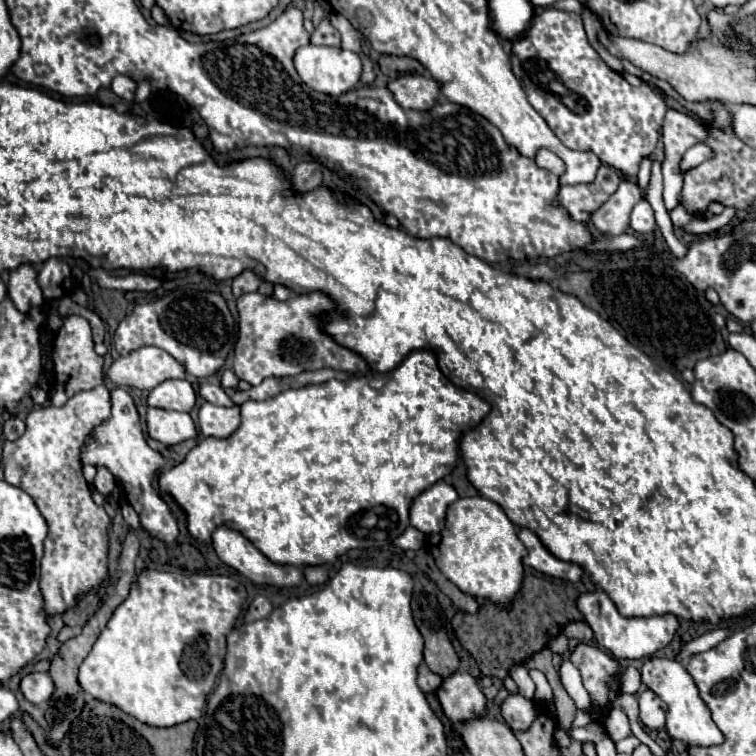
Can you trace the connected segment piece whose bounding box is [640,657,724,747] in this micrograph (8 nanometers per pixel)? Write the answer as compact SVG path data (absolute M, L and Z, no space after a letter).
M648 657L642 665L642 683L660 695L660 699L668 705L666 715L666 729L672 739L680 739L688 745L718 745L724 741L720 729L712 721L712 713L708 705L702 701L698 687L690 673L674 659L660 659L660 657Z

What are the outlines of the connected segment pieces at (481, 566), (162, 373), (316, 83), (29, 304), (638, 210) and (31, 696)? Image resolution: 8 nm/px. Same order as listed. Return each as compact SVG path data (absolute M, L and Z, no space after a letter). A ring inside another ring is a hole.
M460 497L446 511L446 525L436 545L438 569L458 585L464 593L486 597L500 605L510 605L518 593L524 577L522 557L526 547L518 539L514 523L506 517L504 509L486 497Z
M140 347L126 357L118 357L112 363L108 377L118 387L150 391L166 379L186 379L186 369L164 349Z
M304 45L296 49L294 55L294 67L300 75L300 79L314 91L326 93L326 95L342 95L356 87L362 75L362 61L354 51L342 49L342 47L320 47L320 45Z
M22 265L8 279L8 297L20 313L28 313L32 307L40 307L44 303L42 291L36 281L36 267Z
M640 201L634 205L632 215L630 215L630 227L638 233L638 235L650 235L656 229L656 219L654 219L654 211L650 207L648 201Z
M28 673L20 681L20 693L32 705L42 705L50 699L54 691L54 683L48 673Z

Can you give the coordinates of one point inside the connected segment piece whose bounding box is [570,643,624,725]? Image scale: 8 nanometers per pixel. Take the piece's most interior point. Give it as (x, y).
(601, 673)

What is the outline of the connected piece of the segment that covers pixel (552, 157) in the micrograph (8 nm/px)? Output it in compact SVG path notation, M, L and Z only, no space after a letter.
M540 149L536 153L536 165L538 167L544 167L544 169L548 169L552 173L558 173L558 175L562 175L566 171L564 161L556 153L552 153L550 149Z

